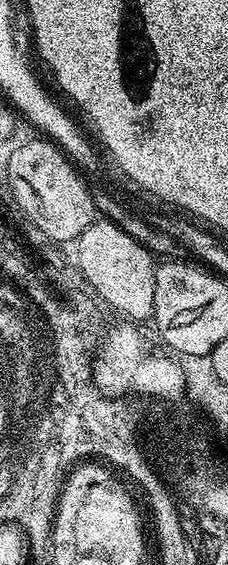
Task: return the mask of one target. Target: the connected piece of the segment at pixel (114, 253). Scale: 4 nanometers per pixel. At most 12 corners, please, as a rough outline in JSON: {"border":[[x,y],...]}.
{"border":[[118,224],[75,240],[88,287],[153,318],[154,255]]}

